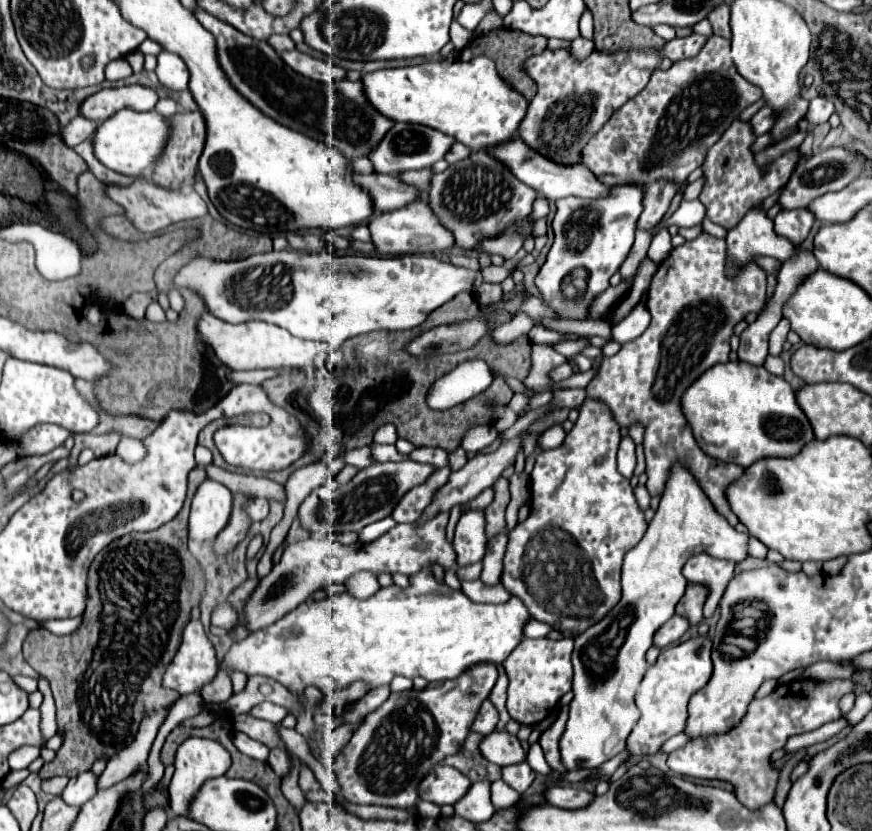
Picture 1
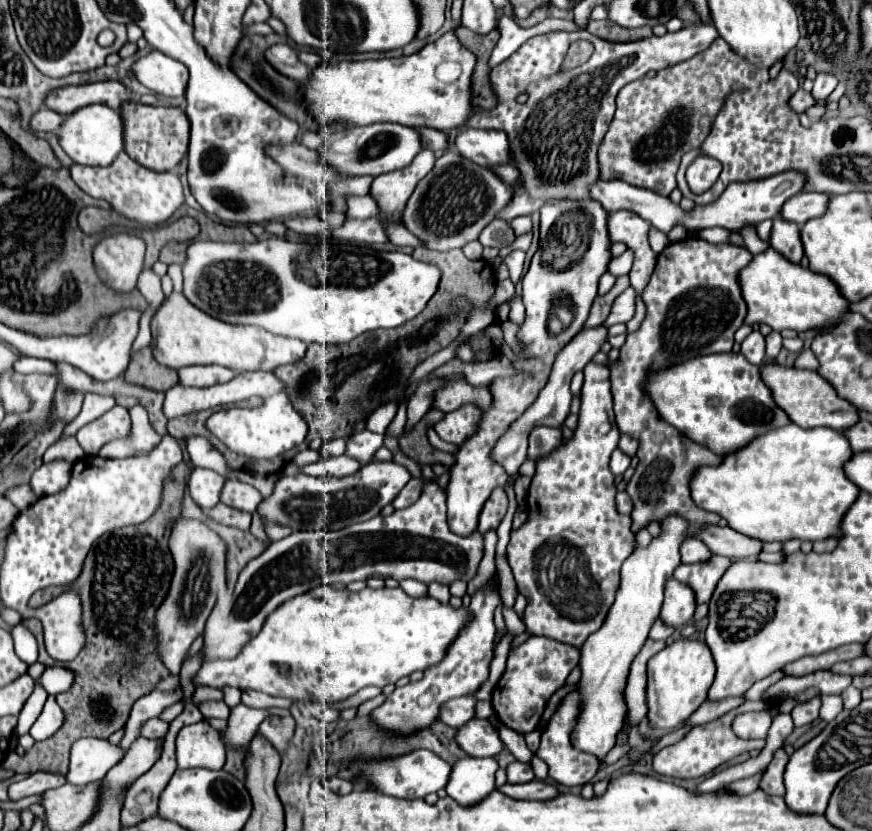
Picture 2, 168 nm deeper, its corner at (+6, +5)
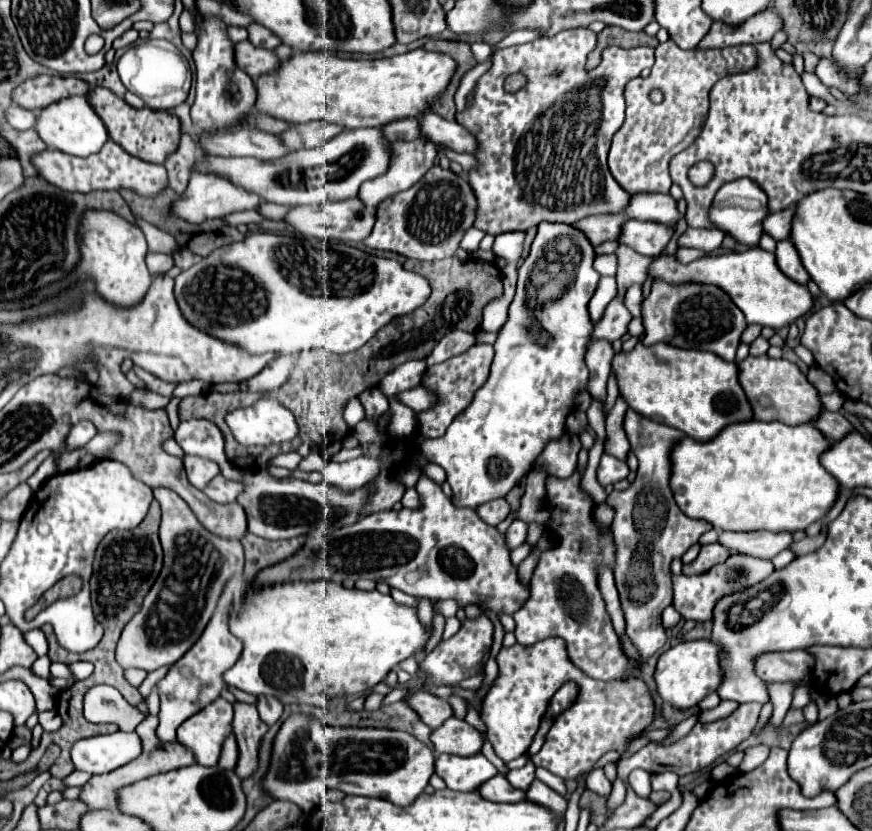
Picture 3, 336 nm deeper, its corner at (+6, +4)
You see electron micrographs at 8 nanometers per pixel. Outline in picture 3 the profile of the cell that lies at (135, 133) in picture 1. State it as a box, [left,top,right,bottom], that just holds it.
[37,97,109,157]

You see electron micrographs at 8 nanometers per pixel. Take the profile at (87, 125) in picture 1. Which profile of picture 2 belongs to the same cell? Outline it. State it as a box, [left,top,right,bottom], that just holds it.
[29,108,61,132]

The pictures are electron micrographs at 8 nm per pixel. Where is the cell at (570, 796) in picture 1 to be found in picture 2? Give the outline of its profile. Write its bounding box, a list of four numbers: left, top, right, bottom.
[497,780,557,800]

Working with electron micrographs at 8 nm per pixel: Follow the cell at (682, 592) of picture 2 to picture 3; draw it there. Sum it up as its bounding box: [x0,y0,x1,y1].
[671,553,773,621]

